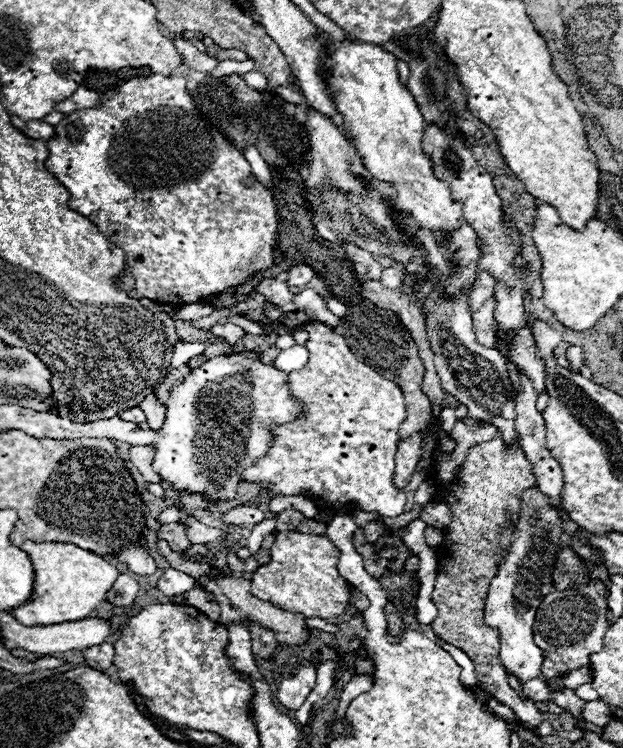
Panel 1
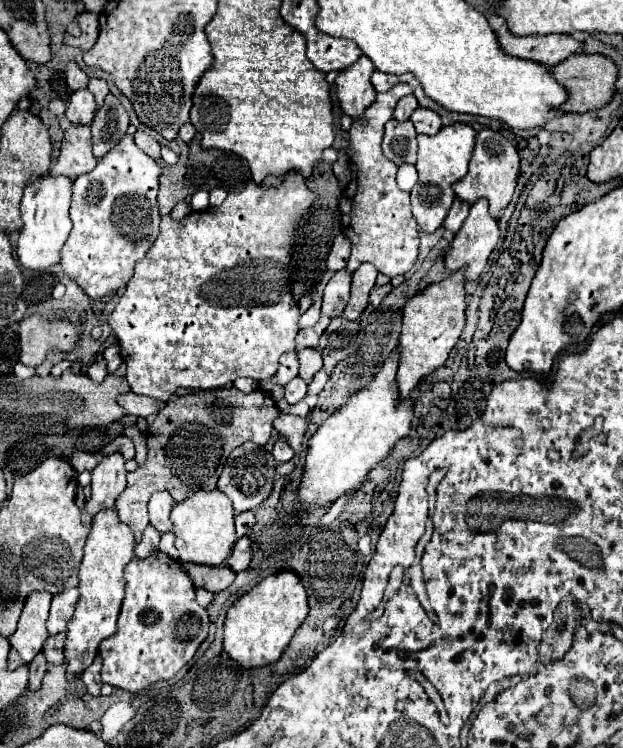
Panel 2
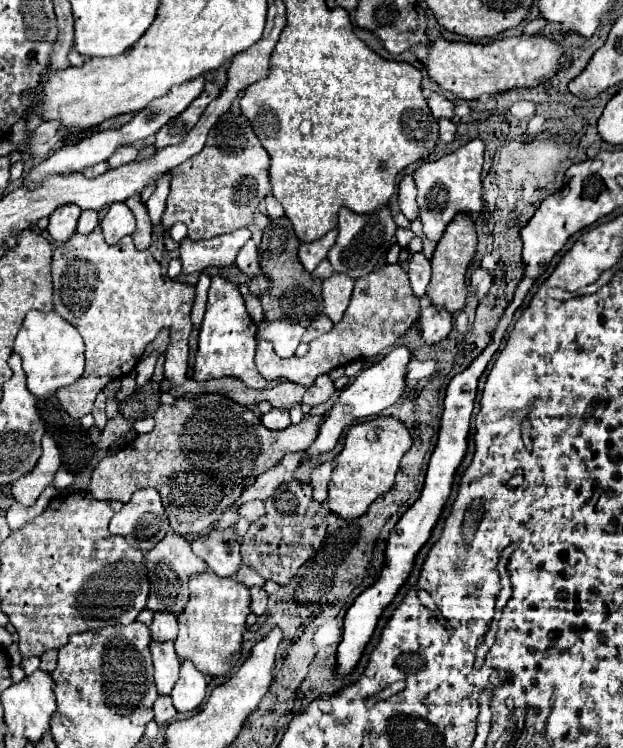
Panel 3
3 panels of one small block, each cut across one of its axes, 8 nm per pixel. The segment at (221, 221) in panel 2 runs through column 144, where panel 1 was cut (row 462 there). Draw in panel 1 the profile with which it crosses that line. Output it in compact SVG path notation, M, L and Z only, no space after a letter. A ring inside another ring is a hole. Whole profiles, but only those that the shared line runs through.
M316 320L288 328L288 334L294 334L296 330L308 332L306 346L310 350L310 360L302 370L288 374L286 384L290 386L294 398L304 404L304 408L294 422L268 426L272 430L272 446L264 458L242 472L242 480L260 484L264 490L272 490L278 496L298 496L310 492L316 498L314 504L320 510L346 508L380 512L382 516L402 514L406 494L394 486L396 450L400 440L398 428L406 418L406 404L400 386L356 360L344 336L334 332L334 328Z

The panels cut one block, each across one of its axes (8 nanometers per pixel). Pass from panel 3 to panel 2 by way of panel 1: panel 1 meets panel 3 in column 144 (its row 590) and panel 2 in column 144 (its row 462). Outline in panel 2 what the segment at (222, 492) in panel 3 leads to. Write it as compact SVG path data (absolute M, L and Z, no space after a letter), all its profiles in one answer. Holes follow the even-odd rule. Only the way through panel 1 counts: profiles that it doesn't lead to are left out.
M232 386L172 396L148 428L146 462L136 472L128 474L128 486L116 500L118 516L130 526L136 542L149 525L147 506L156 490L176 494L176 502L186 500L190 492L196 490L214 490L230 452L248 440L264 446L272 434L272 422L278 414L280 410L276 408L272 396L266 392L262 394L260 390L244 394Z

